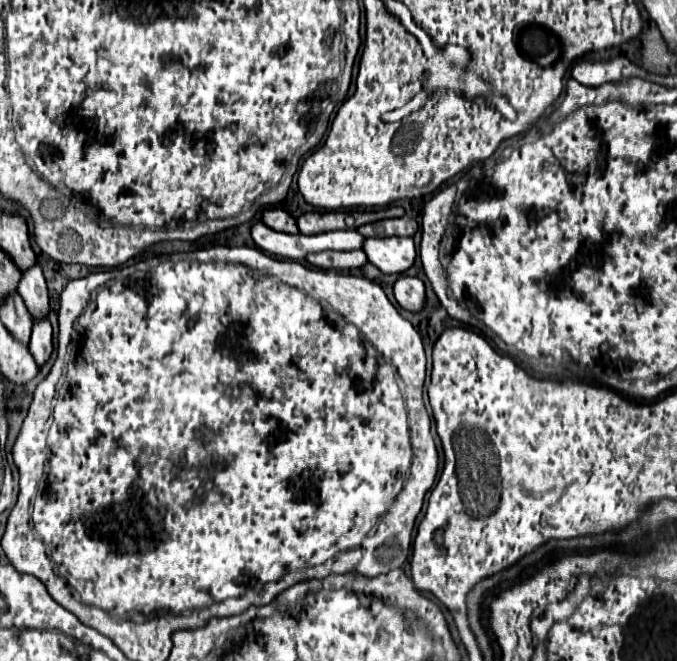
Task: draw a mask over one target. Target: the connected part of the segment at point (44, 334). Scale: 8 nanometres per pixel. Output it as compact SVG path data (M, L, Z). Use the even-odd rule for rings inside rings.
M40 320L32 328L32 340L30 340L30 352L36 362L36 366L44 366L52 354L52 326L48 320Z

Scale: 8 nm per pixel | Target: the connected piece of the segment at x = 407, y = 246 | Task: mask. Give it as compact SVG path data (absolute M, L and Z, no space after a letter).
M366 238L364 252L384 274L404 274L416 260L412 238Z

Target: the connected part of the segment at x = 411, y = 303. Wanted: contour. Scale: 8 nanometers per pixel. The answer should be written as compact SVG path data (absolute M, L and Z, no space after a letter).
M402 276L394 284L394 296L398 304L408 312L420 312L426 304L426 288L420 278Z

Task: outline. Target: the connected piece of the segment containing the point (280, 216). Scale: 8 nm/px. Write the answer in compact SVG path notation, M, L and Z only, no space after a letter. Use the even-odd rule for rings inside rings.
M270 208L270 210L266 210L264 216L262 216L262 222L264 222L268 228L276 230L276 232L298 234L296 220L294 220L288 212L284 212L284 210L280 210L280 208Z

